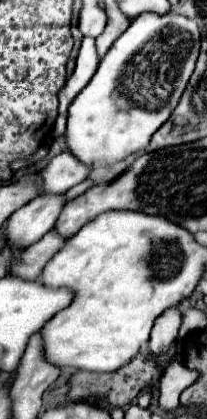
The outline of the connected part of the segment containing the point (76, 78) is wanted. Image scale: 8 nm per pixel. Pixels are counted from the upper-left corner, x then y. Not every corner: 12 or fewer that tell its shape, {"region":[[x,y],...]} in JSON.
{"region":[[84,37],[74,73],[58,93],[60,113],[54,135],[66,127],[68,105],[96,73],[100,57],[92,37]]}

